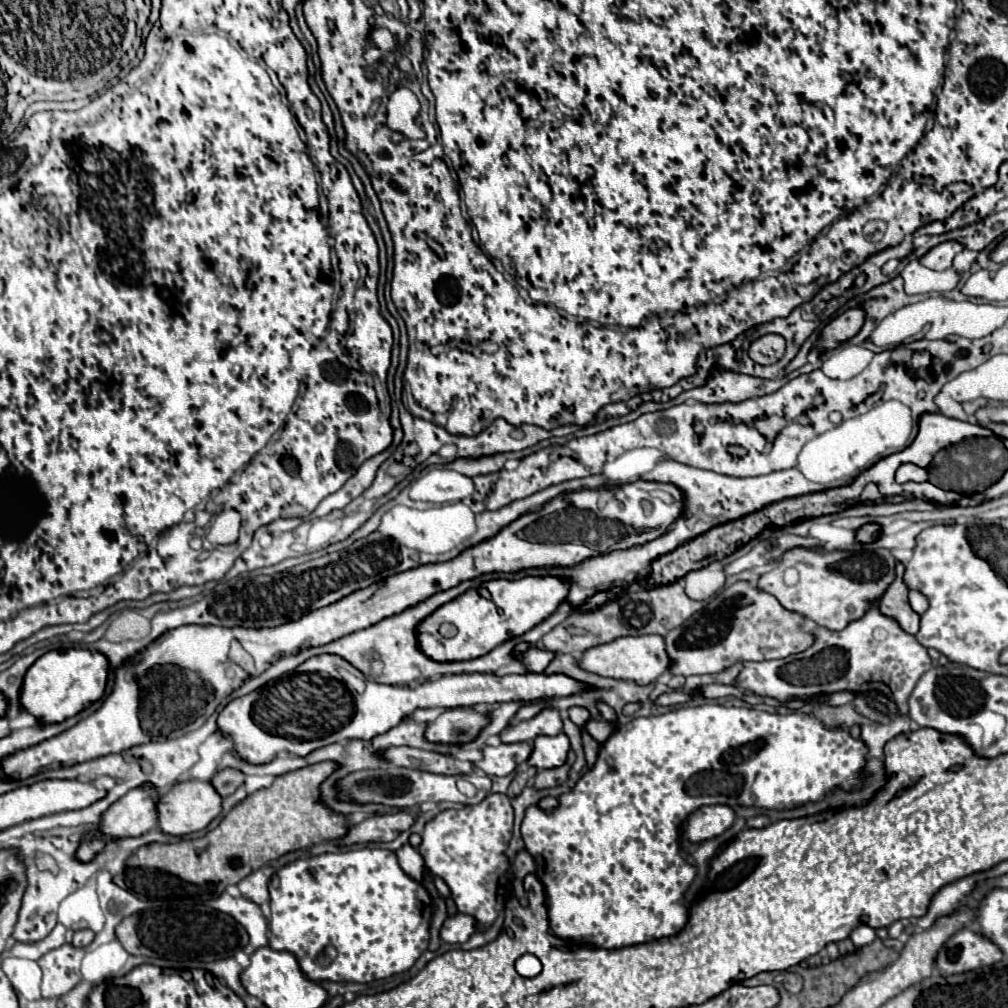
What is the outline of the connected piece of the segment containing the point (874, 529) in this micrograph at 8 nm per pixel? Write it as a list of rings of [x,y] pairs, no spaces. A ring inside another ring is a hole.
[[[865,524],[863,528],[857,530],[857,540],[859,542],[873,542],[873,540],[877,540],[879,532],[881,532],[879,524]]]

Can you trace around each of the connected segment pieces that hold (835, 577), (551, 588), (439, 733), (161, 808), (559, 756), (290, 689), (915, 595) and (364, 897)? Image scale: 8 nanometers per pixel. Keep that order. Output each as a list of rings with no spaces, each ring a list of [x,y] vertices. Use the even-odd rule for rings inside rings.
[[[791,548],[775,564],[773,570],[759,576],[757,588],[773,594],[785,610],[799,612],[807,620],[813,620],[817,626],[829,630],[843,630],[851,620],[857,620],[865,614],[873,600],[883,596],[887,586],[895,578],[895,558],[887,548],[877,550],[819,550],[819,548]],[[787,568],[797,568],[799,582],[787,586],[783,582],[783,572]]]
[[[525,576],[519,580],[491,580],[485,588],[489,592],[489,598],[481,594],[481,588],[467,590],[465,594],[457,596],[455,600],[443,604],[437,608],[429,618],[425,618],[417,628],[419,648],[437,662],[459,662],[459,660],[473,660],[495,646],[503,644],[509,638],[521,636],[539,622],[543,622],[549,614],[553,614],[569,594],[569,588],[573,586],[571,580],[563,580],[557,576]],[[443,622],[449,622],[457,628],[457,634],[453,638],[443,638],[439,634],[439,626]]]
[[[449,710],[443,712],[437,720],[427,726],[427,740],[431,742],[447,742],[447,744],[463,744],[473,740],[485,726],[489,718],[487,712],[467,712],[467,710]]]
[[[209,780],[179,782],[159,798],[159,804],[157,804],[159,828],[167,834],[173,834],[173,836],[183,836],[183,834],[203,830],[221,812],[221,802],[223,802],[223,798],[219,796],[219,792],[213,788],[213,784]]]
[[[563,732],[553,738],[537,736],[533,740],[533,750],[531,750],[531,756],[527,758],[527,764],[537,768],[561,766],[567,758],[567,752],[569,752],[569,738]]]
[[[321,654],[305,660],[301,666],[297,666],[291,674],[285,674],[277,680],[267,682],[263,688],[245,694],[241,698],[231,700],[219,714],[217,724],[219,730],[227,732],[233,738],[233,752],[253,764],[265,764],[271,762],[279,752],[287,750],[297,756],[307,756],[309,752],[341,742],[345,738],[361,738],[361,740],[371,740],[377,734],[385,734],[393,726],[397,726],[405,716],[413,714],[417,708],[453,708],[453,706],[475,706],[475,704],[499,704],[499,702],[533,702],[533,700],[549,700],[553,696],[571,696],[577,692],[589,690],[589,684],[579,682],[575,678],[569,678],[565,674],[505,674],[505,676],[495,676],[495,674],[455,674],[455,676],[441,676],[439,680],[431,680],[425,684],[415,684],[415,686],[387,686],[387,684],[377,684],[369,682],[355,666],[345,662],[343,658],[337,658],[333,654]],[[339,670],[347,670],[359,680],[365,682],[365,692],[351,692]]]
[[[911,592],[911,594],[909,594],[909,604],[911,604],[911,608],[913,608],[917,614],[923,614],[923,612],[927,610],[927,606],[929,606],[927,598],[925,598],[921,592]]]
[[[359,848],[295,860],[273,876],[269,882],[269,894],[269,946],[273,950],[289,950],[295,954],[303,974],[309,980],[371,982],[387,978],[409,970],[427,950],[431,910],[427,908],[427,898],[423,898],[425,890],[423,884],[417,884],[401,870],[395,852],[381,848]]]

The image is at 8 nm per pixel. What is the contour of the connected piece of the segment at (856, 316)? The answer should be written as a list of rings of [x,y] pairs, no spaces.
[[[849,308],[843,314],[839,314],[837,318],[833,318],[821,332],[819,344],[825,350],[833,350],[837,348],[841,342],[851,340],[863,326],[865,322],[865,310],[863,308]]]

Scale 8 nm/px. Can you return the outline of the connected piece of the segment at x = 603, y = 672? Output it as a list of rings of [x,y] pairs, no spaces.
[[[621,636],[615,638],[607,644],[593,646],[583,652],[579,660],[579,668],[599,674],[599,676],[609,676],[609,678],[623,678],[623,680],[633,680],[637,684],[651,684],[655,682],[657,676],[667,672],[671,666],[669,656],[665,654],[665,642],[661,636]]]

